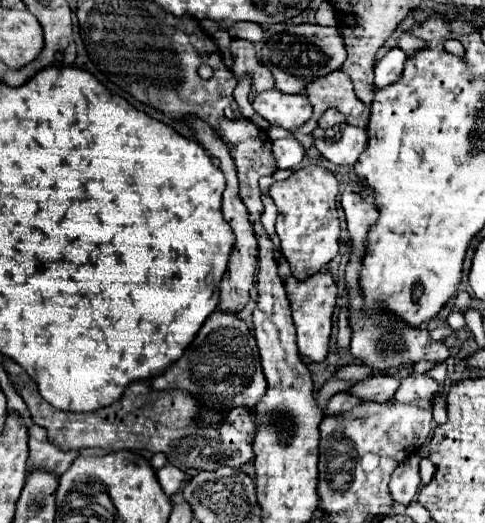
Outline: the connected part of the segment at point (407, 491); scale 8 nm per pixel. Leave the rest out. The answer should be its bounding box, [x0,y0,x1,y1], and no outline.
[389,455,419,505]

